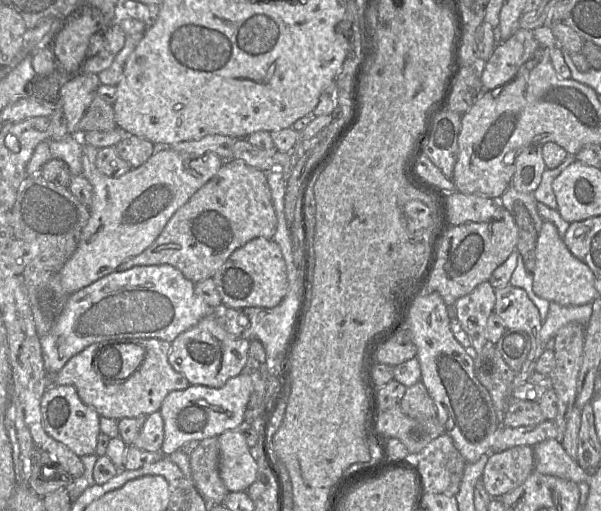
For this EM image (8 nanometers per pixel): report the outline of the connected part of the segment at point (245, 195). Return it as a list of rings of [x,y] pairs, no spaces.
[[[225,160],[216,175],[172,215],[153,244],[120,264],[116,271],[134,266],[168,264],[196,283],[212,278],[229,256],[250,240],[272,239],[276,229],[277,216],[267,172],[242,160]]]

